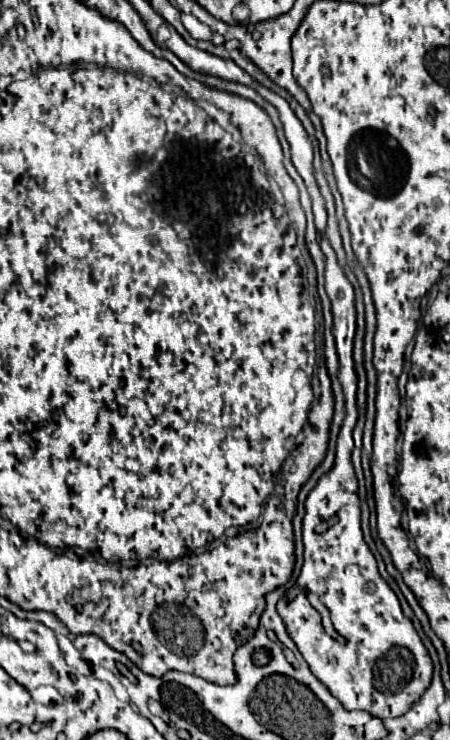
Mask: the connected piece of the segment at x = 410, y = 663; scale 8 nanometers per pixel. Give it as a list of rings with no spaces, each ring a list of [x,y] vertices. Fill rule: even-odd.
[[[172,31],[172,37],[164,45],[170,49],[176,57],[180,57],[186,65],[190,65],[198,73],[218,75],[242,85],[248,85],[256,89],[268,103],[272,103],[278,113],[280,121],[286,131],[286,139],[292,149],[292,163],[300,177],[304,179],[308,193],[312,197],[314,207],[314,223],[320,233],[320,247],[326,255],[326,293],[332,301],[332,315],[334,315],[334,339],[336,339],[336,351],[340,361],[340,383],[344,387],[346,395],[346,419],[342,425],[342,431],[338,435],[338,451],[332,471],[320,477],[316,487],[310,491],[306,499],[306,515],[302,521],[302,533],[304,533],[304,565],[302,573],[298,577],[298,585],[304,589],[314,589],[314,593],[322,599],[326,609],[330,611],[330,619],[334,623],[334,629],[344,637],[340,641],[326,635],[320,623],[320,613],[310,605],[306,605],[304,593],[296,595],[292,601],[282,599],[278,603],[278,613],[284,619],[284,625],[288,629],[288,635],[294,639],[298,651],[306,659],[310,671],[330,689],[330,693],[350,711],[364,709],[372,713],[374,717],[398,717],[404,715],[428,689],[432,679],[432,659],[428,655],[428,649],[420,641],[416,629],[412,627],[412,621],[402,613],[398,597],[388,587],[388,583],[380,577],[376,559],[370,553],[366,541],[362,539],[360,529],[360,499],[358,499],[358,481],[354,475],[354,467],[350,461],[354,441],[352,441],[352,429],[358,419],[358,405],[356,405],[356,389],[358,389],[358,375],[356,365],[352,357],[354,349],[354,331],[356,331],[356,309],[354,309],[354,287],[346,279],[344,271],[336,263],[336,253],[330,247],[328,239],[324,237],[326,229],[326,207],[324,197],[320,195],[314,167],[312,167],[312,141],[304,133],[304,127],[300,125],[300,119],[292,113],[286,99],[272,93],[270,89],[264,89],[258,81],[252,81],[244,69],[240,69],[232,59],[222,59],[212,53],[200,51],[192,45],[188,45],[176,31]],[[372,581],[376,585],[374,593],[366,593],[362,589],[364,583]]]

